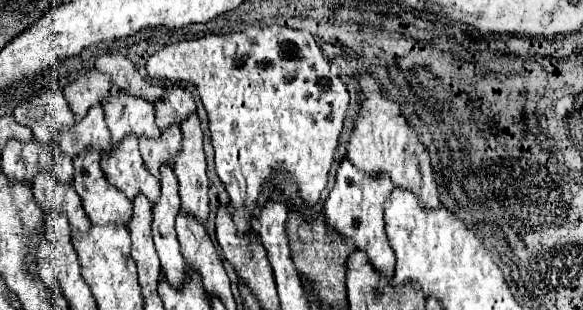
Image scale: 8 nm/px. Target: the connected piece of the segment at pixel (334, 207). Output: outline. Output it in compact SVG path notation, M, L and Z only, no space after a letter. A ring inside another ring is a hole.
M345 158L339 166L335 186L323 206L327 230L335 232L339 236L351 238L355 242L355 248L363 250L367 254L371 266L381 274L381 278L387 278L387 280L393 276L393 266L395 266L395 256L391 254L391 246L387 244L385 226L383 226L385 202L389 200L389 194L393 190L391 186L393 184L387 176L367 178L365 174L359 174L359 170L355 170L351 166L351 162Z

